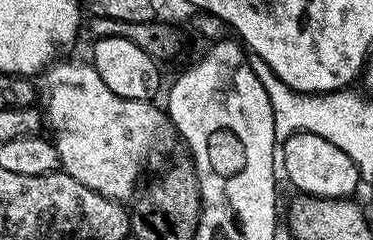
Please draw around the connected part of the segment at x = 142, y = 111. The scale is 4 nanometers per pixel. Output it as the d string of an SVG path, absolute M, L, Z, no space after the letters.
M56 62L37 87L46 126L47 123L51 126L49 135L57 149L59 166L66 175L107 199L130 200L140 186L143 162L169 132L169 120L160 108L158 111L154 107L154 102L126 99L109 89L94 66L63 62Z

